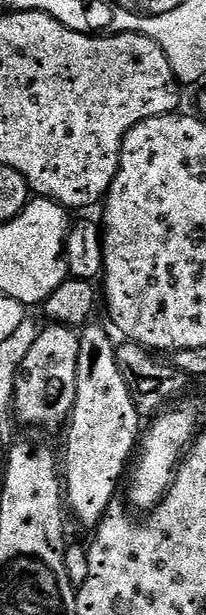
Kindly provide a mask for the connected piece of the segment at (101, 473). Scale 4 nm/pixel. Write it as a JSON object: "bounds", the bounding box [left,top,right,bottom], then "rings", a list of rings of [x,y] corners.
{"bounds":[63,325,143,528],"rings":[[[86,325],[79,334],[78,359],[75,360],[75,404],[67,419],[69,431],[65,434],[65,466],[63,462],[63,494],[68,509],[72,517],[73,514],[77,517],[79,525],[89,528],[97,527],[109,513],[109,505],[118,497],[117,485],[120,482],[122,485],[143,433],[143,416],[137,411],[131,388],[127,388],[123,380],[123,372],[119,372],[114,335],[108,329],[105,331],[103,327],[93,325]]]}

